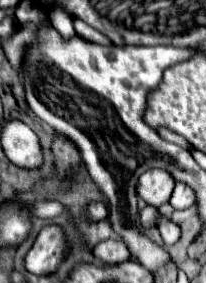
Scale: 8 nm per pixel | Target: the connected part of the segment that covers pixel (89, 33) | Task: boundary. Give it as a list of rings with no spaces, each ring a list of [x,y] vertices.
[[[80,19],[73,20],[74,29],[77,35],[81,35],[81,39],[85,41],[91,41],[91,43],[97,43],[97,45],[111,45],[109,39],[105,39],[103,35],[99,35],[97,31],[93,31],[89,25],[83,25],[83,21]]]

